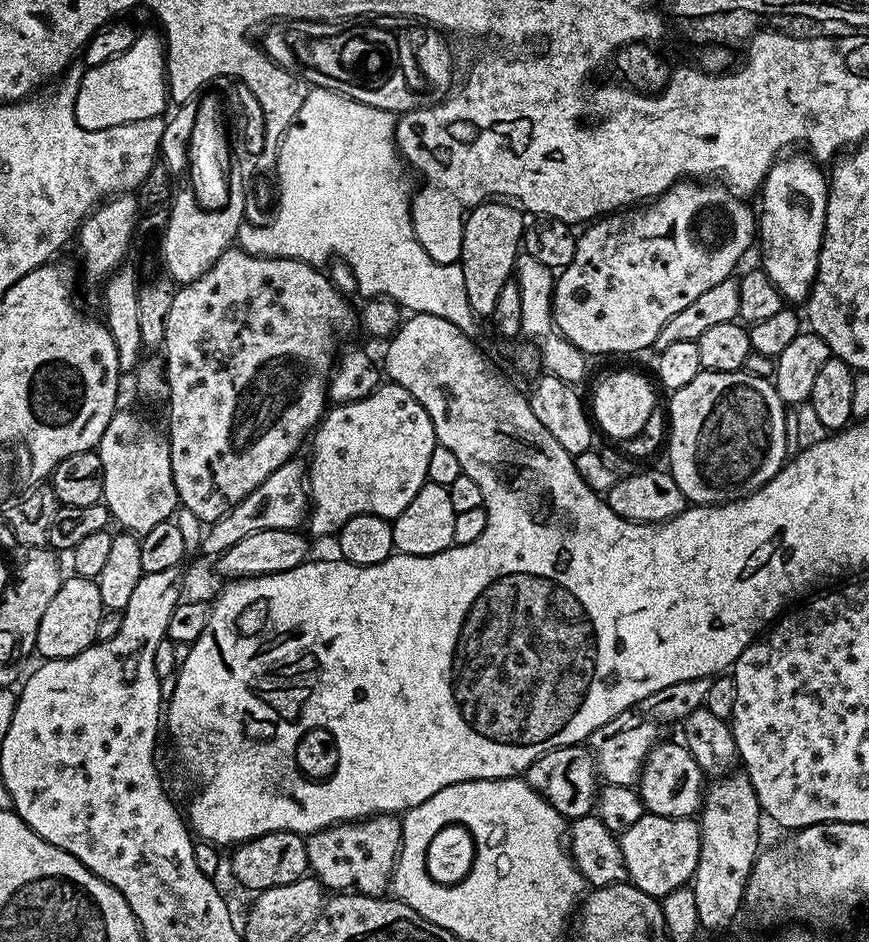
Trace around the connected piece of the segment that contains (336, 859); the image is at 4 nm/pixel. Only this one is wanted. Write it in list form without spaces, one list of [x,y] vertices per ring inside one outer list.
[[[392,814],[334,824],[307,837],[308,867],[311,875],[333,893],[353,891],[359,892],[361,896],[384,896],[389,891],[396,860],[400,857],[401,839],[401,821]]]

